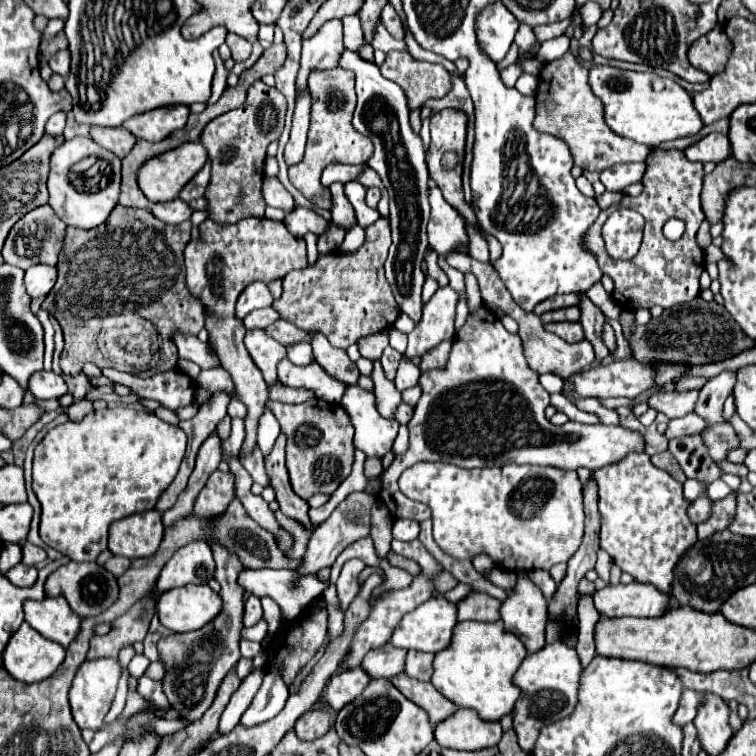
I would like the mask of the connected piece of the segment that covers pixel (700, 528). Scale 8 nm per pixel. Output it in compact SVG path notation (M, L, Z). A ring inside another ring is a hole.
M731 492L727 498L721 498L721 500L715 500L713 502L713 508L711 508L711 518L707 518L707 522L701 522L697 524L697 532L699 532L699 538L707 538L711 536L713 532L717 530L725 530L735 514L735 494L737 492Z

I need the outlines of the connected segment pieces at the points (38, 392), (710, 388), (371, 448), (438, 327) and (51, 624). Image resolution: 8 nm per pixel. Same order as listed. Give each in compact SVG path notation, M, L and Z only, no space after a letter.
M41 370L31 376L29 390L33 392L33 396L37 400L51 400L51 398L59 398L59 396L67 394L67 384L59 374Z
M723 372L723 374L711 378L701 388L695 412L707 420L707 426L713 424L713 422L723 422L723 418L721 418L723 402L733 392L735 382L737 382L737 374L735 372Z
M349 386L345 390L345 396L341 400L343 408L347 410L347 414L351 416L351 422L355 426L355 448L361 448L367 456L373 456L373 458L383 458L391 446L393 446L393 440L397 436L397 428L399 424L395 420L387 420L383 418L377 408L375 408L375 396L371 392L365 392L361 390L359 386Z
M439 288L433 294L423 306L419 324L409 334L407 356L423 356L443 340L455 336L455 304L457 294L453 288Z
M45 598L43 602L25 602L23 610L25 620L31 628L35 628L41 636L65 648L77 638L81 630L81 618L73 614L65 598Z

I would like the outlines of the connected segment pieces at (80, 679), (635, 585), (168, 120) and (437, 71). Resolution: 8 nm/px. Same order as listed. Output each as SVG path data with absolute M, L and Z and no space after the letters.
M115 658L85 660L79 666L79 670L73 678L73 686L69 690L69 702L71 702L73 718L81 730L85 730L85 728L99 730L103 726L103 720L105 720L105 716L113 704L119 680L121 680L121 664Z
M641 582L609 584L593 594L595 608L607 618L619 616L643 616L657 618L671 606L671 596Z
M163 106L147 114L139 114L123 122L123 126L137 138L147 142L161 142L171 132L181 130L187 124L189 108L187 106Z
M389 52L381 74L405 90L411 110L421 108L429 98L441 98L451 88L449 72L441 64L415 60L409 52Z

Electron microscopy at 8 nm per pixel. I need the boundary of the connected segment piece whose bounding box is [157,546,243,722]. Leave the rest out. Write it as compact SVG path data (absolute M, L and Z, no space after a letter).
M215 546L213 556L217 562L215 580L221 584L221 598L223 598L223 610L221 614L211 620L207 626L185 632L185 634L169 634L167 638L161 638L157 648L161 662L165 666L165 678L163 678L163 692L169 698L169 704L189 722L199 720L205 710L213 704L215 694L223 678L235 668L239 662L239 632L243 628L243 590L237 584L237 576L243 570L239 558L235 554L229 554L225 548Z

